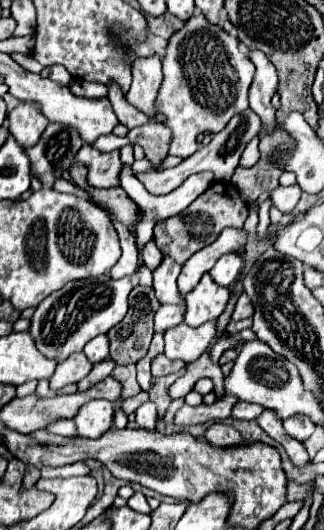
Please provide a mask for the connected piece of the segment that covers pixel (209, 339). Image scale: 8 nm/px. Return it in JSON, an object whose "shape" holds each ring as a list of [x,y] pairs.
{"shape":[[[207,321],[201,327],[189,327],[187,323],[181,323],[165,331],[165,355],[169,359],[181,359],[185,363],[191,363],[197,361],[211,347],[211,343],[229,335],[231,333],[223,329],[217,337],[217,321]]]}

